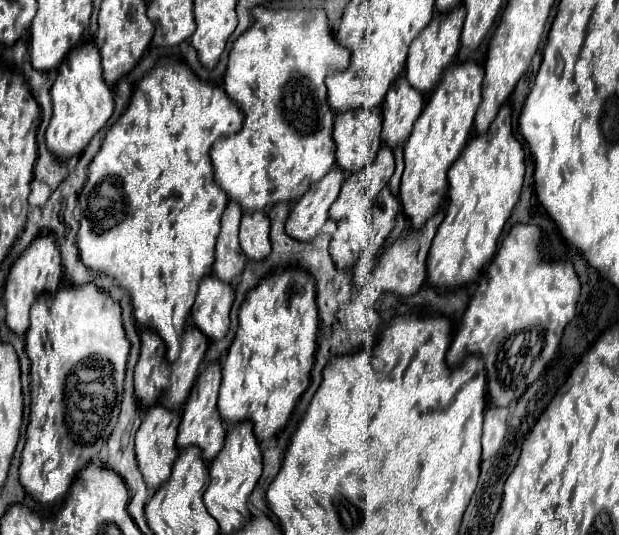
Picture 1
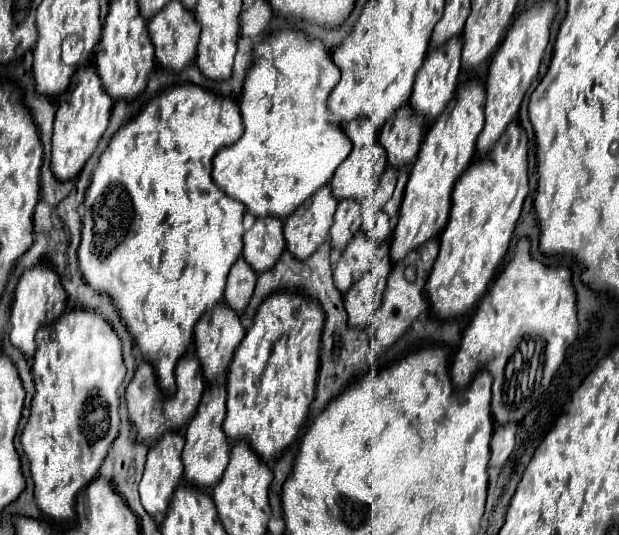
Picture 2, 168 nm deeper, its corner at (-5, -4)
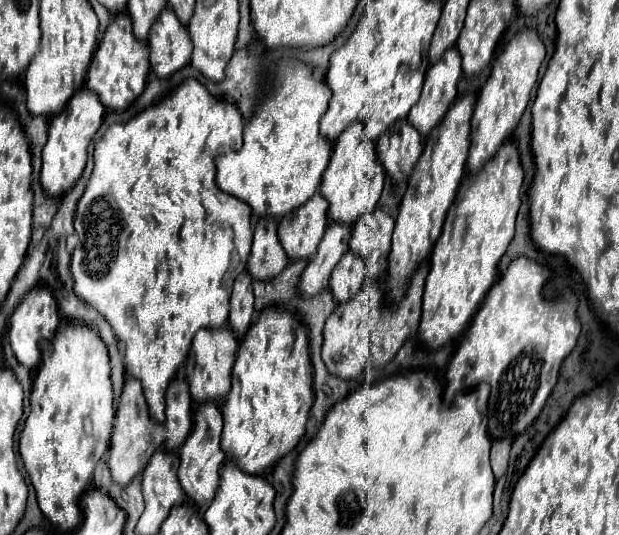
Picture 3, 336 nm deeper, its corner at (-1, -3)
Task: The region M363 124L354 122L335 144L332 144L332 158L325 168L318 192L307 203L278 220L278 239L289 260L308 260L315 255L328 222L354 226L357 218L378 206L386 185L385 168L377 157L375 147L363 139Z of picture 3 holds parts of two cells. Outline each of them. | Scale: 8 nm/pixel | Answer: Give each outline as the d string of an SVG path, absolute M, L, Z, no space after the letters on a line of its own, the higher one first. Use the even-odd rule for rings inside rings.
M354 122L347 128L335 144L332 144L332 158L325 168L318 193L328 203L328 222L354 226L357 218L378 206L381 194L386 185L385 168L377 157L375 147L363 139L363 124Z
M315 192L312 199L302 204L295 211L278 220L278 239L289 260L308 260L315 255L321 238L328 227L328 203Z

